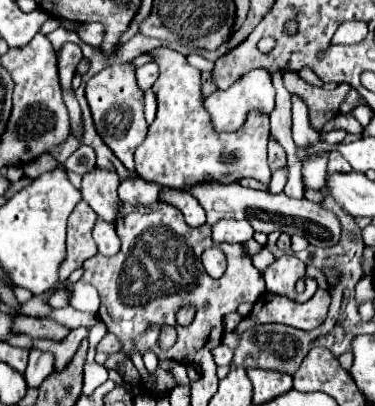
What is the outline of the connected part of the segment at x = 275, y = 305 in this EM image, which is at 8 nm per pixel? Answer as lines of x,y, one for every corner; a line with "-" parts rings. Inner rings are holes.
317,289
317,293
307,303
295,303
283,295
265,291
253,305
251,313
241,319
239,331
245,331
257,323
283,323
295,329
311,331
325,321
329,303
331,297
327,289

